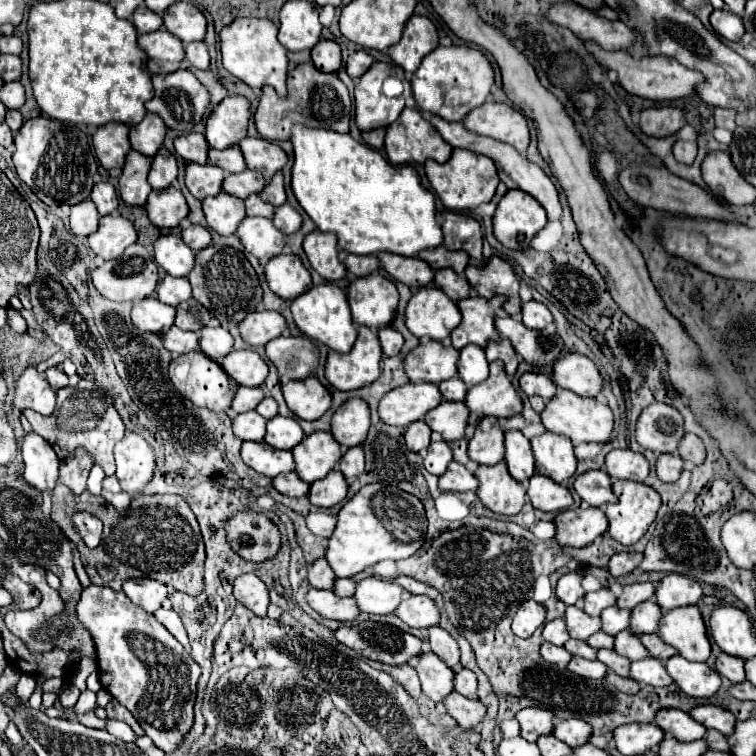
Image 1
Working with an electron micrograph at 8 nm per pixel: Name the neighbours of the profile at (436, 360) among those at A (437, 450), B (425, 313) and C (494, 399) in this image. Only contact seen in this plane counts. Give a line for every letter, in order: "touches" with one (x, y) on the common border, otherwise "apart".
A: apart
B: touches (432, 339)
C: apart

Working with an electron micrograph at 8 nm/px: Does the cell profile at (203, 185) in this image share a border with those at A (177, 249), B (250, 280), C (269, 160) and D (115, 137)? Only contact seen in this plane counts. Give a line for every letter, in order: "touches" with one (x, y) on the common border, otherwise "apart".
A: apart
B: apart
C: apart
D: apart

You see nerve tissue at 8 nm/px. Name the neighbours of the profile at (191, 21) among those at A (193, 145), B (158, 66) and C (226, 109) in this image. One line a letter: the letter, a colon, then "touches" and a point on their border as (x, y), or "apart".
A: apart
B: touches (174, 35)
C: apart

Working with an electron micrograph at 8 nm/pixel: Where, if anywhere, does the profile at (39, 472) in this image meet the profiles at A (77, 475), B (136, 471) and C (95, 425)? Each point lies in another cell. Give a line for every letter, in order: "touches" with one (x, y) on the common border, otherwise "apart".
A: touches (58, 470)
B: apart
C: touches (48, 443)

